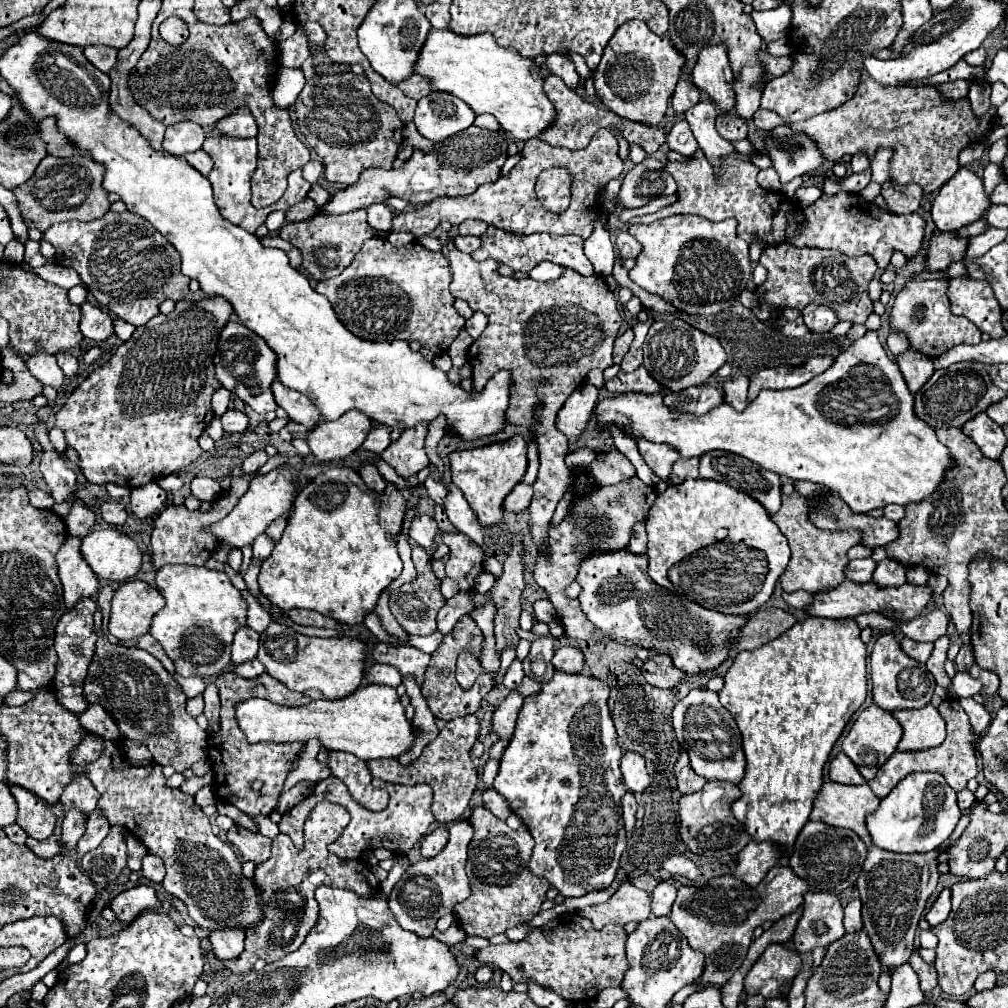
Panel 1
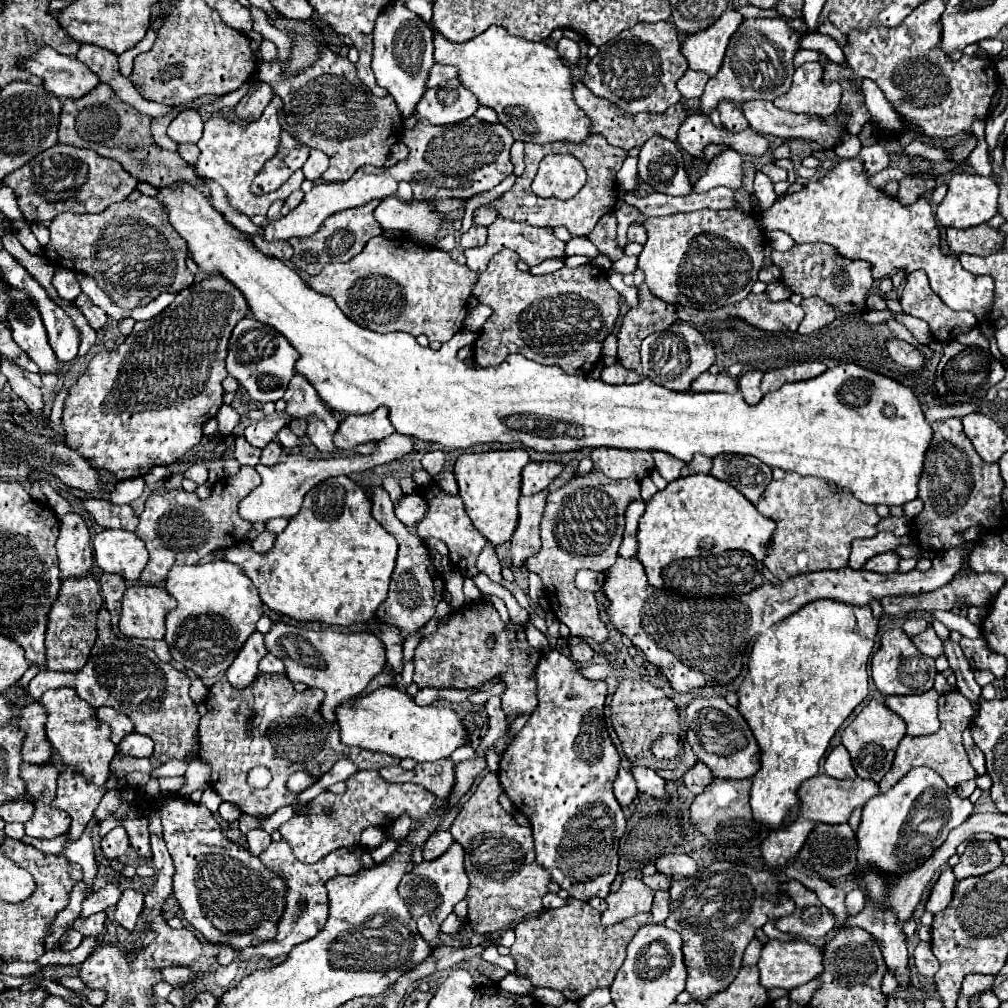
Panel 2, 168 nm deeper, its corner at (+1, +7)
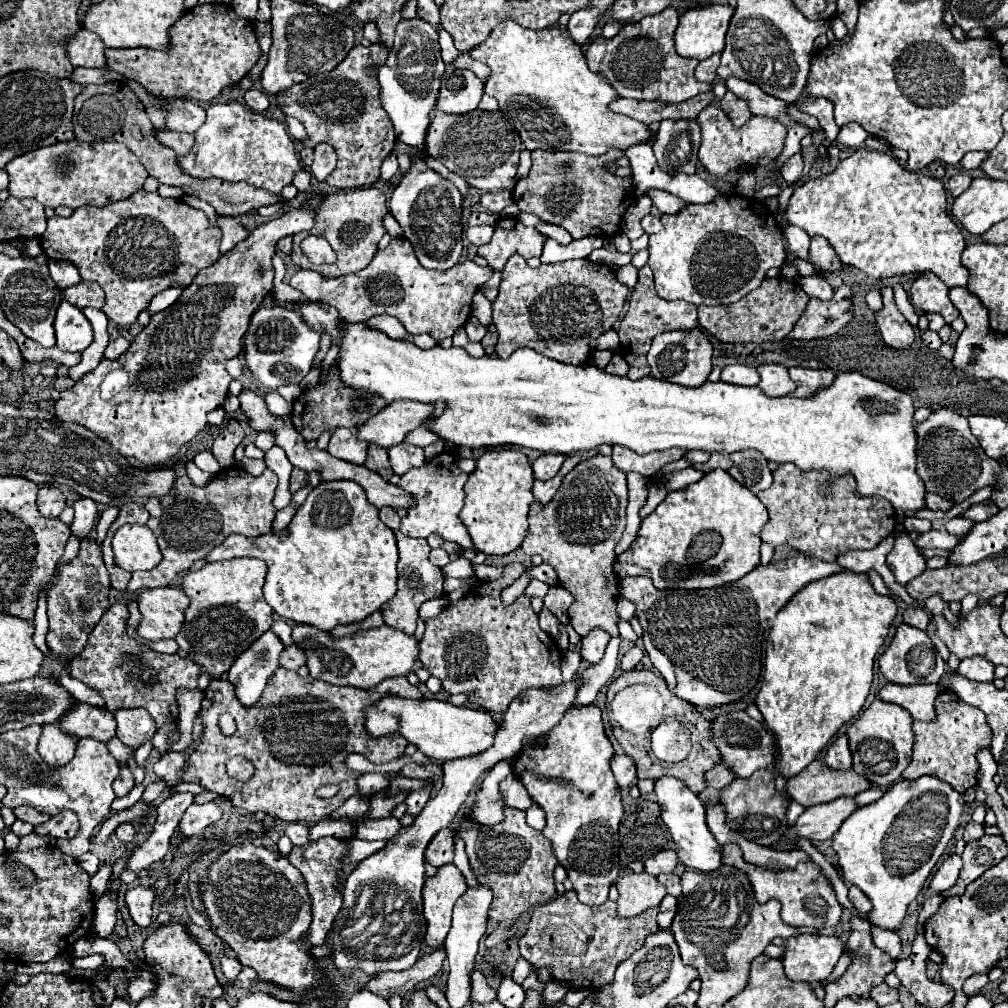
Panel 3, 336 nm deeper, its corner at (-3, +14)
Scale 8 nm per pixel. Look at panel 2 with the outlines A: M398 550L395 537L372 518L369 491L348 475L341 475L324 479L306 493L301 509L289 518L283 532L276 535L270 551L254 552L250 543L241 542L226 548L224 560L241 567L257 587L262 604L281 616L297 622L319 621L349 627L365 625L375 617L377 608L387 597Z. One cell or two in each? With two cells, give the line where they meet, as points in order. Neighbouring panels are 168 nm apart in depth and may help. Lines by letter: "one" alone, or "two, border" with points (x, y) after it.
A: one

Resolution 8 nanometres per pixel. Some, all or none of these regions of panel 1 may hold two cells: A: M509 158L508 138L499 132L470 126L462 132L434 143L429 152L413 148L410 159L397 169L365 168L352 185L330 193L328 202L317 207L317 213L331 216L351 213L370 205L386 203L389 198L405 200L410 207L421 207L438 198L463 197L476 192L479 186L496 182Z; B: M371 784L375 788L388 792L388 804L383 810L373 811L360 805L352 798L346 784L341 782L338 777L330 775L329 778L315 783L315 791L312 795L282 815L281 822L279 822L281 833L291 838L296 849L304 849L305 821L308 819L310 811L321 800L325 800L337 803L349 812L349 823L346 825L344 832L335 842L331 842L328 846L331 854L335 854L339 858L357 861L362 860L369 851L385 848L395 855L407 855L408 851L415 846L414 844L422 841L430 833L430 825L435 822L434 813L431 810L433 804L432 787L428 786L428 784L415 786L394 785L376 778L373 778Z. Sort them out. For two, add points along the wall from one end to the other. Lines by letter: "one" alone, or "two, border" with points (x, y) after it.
A: one
B: one

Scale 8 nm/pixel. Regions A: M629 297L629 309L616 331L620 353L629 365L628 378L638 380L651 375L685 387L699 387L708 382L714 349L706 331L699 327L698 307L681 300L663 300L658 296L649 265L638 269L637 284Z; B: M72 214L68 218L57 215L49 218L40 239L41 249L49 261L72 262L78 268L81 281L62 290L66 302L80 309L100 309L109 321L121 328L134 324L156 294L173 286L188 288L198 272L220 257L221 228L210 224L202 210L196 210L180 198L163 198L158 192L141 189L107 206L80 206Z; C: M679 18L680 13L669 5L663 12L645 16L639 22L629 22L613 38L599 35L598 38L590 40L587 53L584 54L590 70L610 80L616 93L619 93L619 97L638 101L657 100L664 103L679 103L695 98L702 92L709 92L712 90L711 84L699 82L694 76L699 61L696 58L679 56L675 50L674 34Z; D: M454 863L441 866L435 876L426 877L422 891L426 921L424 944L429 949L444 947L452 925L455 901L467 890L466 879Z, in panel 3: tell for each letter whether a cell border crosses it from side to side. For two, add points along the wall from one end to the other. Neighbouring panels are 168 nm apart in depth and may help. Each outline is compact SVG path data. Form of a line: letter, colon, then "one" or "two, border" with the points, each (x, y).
A: two, border (698, 327), (688, 330), (672, 329), (659, 333), (651, 341), (646, 354), (650, 374)
B: two, border (81, 281), (94, 281), (102, 290), (104, 302), (100, 309)
C: one
D: one

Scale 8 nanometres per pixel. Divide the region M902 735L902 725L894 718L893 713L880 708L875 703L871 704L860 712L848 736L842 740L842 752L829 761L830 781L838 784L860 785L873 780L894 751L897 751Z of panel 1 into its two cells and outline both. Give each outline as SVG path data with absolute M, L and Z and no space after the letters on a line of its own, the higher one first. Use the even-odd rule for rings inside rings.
M873 703L860 712L856 722L852 724L848 736L842 740L842 753L855 764L863 778L870 781L876 777L880 768L894 754L894 751L897 751L902 735L902 725L894 718L893 713Z
M842 752L832 761L829 761L828 774L830 781L838 784L860 785L867 783L866 779L858 772L855 764L850 761Z

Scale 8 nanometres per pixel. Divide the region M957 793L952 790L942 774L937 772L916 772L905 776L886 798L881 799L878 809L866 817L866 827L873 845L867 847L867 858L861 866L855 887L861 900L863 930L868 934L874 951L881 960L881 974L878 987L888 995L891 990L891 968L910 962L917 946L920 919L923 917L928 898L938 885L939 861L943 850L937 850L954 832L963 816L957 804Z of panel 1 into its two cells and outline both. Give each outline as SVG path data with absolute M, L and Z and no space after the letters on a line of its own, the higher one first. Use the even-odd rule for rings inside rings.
M916 772L905 776L886 798L881 799L878 809L866 817L873 845L897 854L936 850L950 838L965 813L959 808L956 795L944 776L937 772Z
M876 845L867 847L867 858L861 866L855 887L861 900L863 930L868 934L874 951L881 960L878 987L888 995L891 990L891 968L910 962L917 946L920 919L928 898L938 885L939 861L943 850L925 853L897 854L881 850Z

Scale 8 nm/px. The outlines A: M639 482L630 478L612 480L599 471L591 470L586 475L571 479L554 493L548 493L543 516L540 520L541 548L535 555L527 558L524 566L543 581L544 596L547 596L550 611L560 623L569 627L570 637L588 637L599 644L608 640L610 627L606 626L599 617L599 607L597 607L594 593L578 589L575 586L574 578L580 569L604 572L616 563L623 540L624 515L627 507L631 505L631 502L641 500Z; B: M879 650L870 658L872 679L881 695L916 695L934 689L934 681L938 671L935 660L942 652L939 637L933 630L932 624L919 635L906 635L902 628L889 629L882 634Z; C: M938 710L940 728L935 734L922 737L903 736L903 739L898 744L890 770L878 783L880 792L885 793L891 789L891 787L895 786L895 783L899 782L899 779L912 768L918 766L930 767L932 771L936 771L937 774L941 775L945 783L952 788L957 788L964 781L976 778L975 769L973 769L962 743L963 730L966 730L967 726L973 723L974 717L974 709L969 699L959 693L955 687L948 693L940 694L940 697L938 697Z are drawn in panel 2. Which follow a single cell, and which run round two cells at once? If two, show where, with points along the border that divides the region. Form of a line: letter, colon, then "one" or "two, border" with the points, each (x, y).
A: one
B: two, border (910, 636), (910, 640), (925, 655), (933, 659)
C: one

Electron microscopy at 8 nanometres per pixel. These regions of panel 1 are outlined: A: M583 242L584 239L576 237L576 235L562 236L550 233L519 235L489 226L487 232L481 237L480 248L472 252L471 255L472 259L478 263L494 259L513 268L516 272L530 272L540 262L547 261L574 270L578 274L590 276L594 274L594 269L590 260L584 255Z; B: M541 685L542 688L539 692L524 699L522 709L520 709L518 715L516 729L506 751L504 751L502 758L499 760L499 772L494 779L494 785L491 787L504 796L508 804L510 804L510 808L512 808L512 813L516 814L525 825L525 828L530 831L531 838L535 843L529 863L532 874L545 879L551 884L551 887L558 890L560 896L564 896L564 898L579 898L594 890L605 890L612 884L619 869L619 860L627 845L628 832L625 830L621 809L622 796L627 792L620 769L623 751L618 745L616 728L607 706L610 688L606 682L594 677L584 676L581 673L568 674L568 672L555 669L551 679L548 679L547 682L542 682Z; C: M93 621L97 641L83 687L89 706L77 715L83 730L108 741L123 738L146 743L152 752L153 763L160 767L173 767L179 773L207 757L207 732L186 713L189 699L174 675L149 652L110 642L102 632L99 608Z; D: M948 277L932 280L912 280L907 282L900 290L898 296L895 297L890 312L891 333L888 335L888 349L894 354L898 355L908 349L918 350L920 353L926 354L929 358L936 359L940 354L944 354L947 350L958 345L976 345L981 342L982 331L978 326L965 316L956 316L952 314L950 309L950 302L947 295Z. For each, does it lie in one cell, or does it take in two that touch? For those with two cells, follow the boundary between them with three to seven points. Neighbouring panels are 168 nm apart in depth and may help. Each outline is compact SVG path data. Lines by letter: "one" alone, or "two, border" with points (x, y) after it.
A: one
B: one
C: two, border (89, 705), (97, 703), (113, 719), (122, 737)
D: two, border (891, 331), (903, 331), (907, 336), (910, 348)

